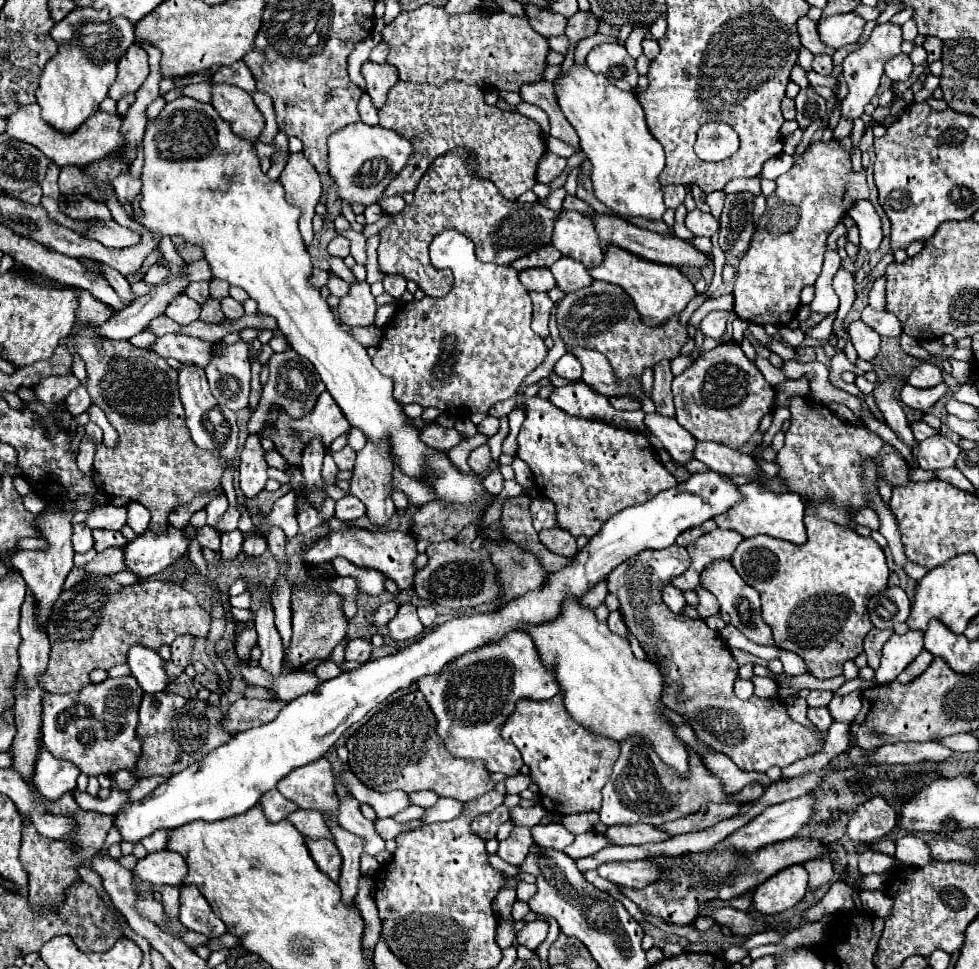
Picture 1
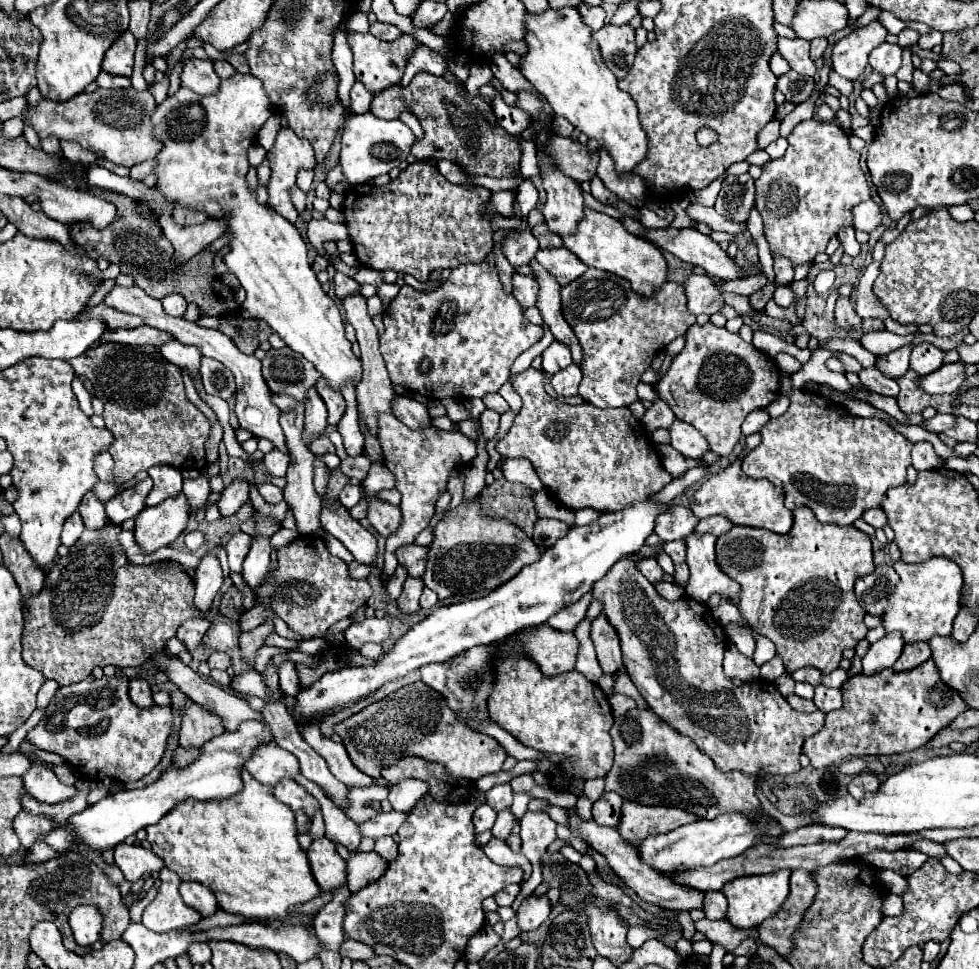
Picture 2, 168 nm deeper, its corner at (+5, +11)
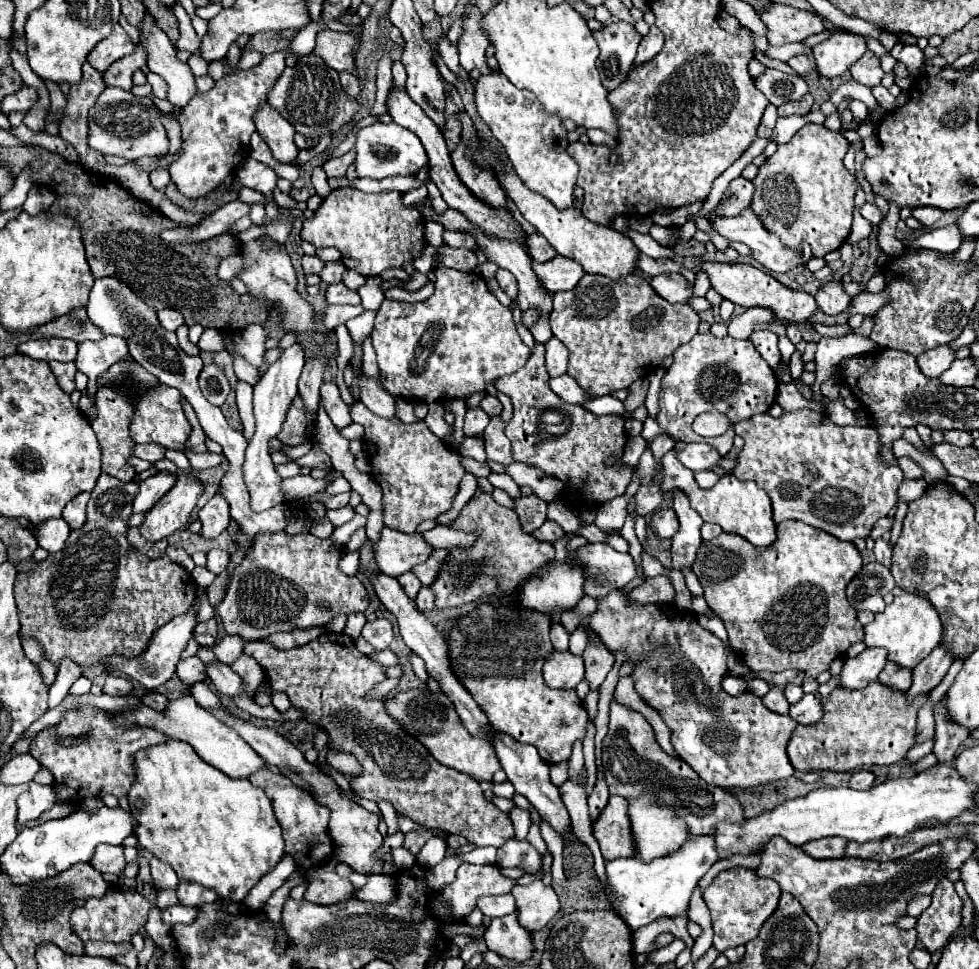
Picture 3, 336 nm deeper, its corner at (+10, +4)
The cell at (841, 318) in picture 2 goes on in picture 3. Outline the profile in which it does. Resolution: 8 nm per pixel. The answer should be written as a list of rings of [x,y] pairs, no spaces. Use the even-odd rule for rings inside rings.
[[[825,282],[821,284],[821,288],[815,294],[815,300],[819,304],[819,308],[825,314],[841,314],[849,304],[851,304],[851,296],[843,290],[841,282]]]

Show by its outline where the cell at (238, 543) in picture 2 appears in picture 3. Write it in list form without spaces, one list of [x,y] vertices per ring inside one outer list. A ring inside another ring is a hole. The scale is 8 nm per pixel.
[[[209,550],[207,552],[207,570],[213,572],[215,576],[221,574],[229,564],[229,554],[225,550]]]

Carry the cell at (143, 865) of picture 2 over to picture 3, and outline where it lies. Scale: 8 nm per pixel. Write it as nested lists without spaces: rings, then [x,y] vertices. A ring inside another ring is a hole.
[[[99,844],[93,852],[93,858],[89,860],[89,864],[105,874],[105,872],[111,872],[111,874],[121,874],[121,870],[125,868],[125,858],[123,858],[123,846],[109,846],[109,844]]]

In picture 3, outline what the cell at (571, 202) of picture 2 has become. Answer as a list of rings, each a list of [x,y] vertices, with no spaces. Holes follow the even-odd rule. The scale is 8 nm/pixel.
[[[501,72],[481,74],[475,82],[475,106],[479,118],[491,128],[493,136],[505,148],[515,172],[537,194],[549,198],[557,208],[573,206],[573,188],[577,180],[577,164],[567,154],[567,130],[557,114],[549,114],[529,90],[513,88]]]

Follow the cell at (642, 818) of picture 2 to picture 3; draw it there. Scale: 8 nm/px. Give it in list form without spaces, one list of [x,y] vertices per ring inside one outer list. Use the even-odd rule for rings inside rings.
[[[609,796],[607,806],[593,822],[593,836],[599,842],[605,860],[633,856],[633,838],[625,798]]]

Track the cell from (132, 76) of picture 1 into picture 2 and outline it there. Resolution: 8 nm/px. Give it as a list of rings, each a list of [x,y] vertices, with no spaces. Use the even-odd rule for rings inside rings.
[[[130,31],[122,33],[122,37],[118,41],[114,41],[112,49],[106,51],[106,57],[102,61],[102,69],[110,75],[130,77],[132,65],[134,65],[134,49],[136,49],[134,35]]]

